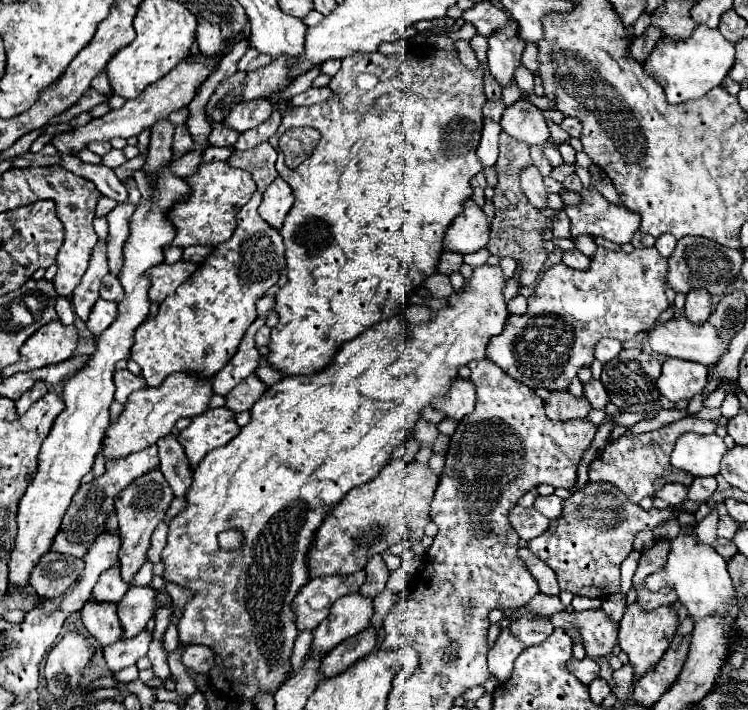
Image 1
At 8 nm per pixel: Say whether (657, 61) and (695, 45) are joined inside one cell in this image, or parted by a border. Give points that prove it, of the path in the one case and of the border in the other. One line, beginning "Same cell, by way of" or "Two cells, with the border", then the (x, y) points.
Same cell, by way of (675, 53)

